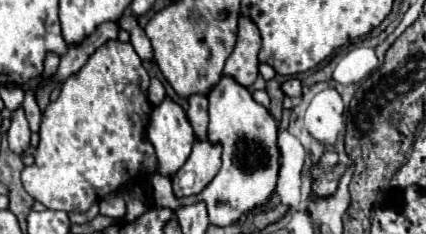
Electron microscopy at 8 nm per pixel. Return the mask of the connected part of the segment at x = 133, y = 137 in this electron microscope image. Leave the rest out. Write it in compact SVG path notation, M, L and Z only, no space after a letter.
M112 39L100 45L88 63L62 83L58 99L42 113L36 161L22 171L26 193L48 209L84 213L136 173L138 181L158 173L158 159L146 137L152 113L148 85L150 77L130 43Z

